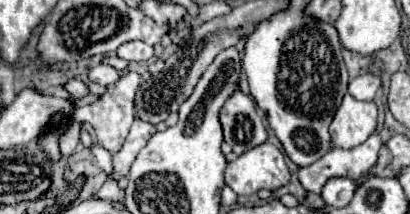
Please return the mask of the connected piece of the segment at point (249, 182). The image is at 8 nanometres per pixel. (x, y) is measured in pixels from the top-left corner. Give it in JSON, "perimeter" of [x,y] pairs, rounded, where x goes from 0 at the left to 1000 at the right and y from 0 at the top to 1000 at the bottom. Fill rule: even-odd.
{"perimeter":[[[661,664],[602,701],[578,748],[559,757],[549,794],[549,860],[583,916],[607,916],[641,879],[680,888],[705,860],[705,841],[710,813],[695,729]]]}

